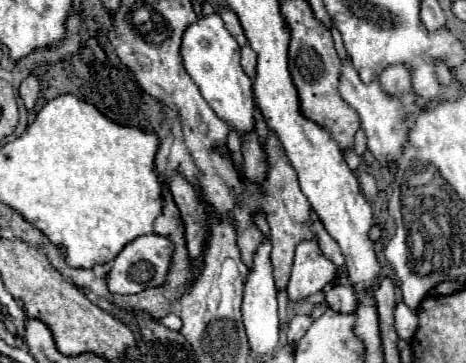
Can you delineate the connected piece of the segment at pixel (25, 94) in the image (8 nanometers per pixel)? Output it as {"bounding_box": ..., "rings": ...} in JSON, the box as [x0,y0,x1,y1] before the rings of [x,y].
{"bounding_box":[18,76,38,110],"rings":[[[28,76],[28,78],[20,84],[18,92],[20,92],[20,100],[22,100],[24,108],[26,108],[26,110],[32,110],[34,104],[36,104],[36,98],[38,98],[38,80],[36,80],[34,76]]]}

